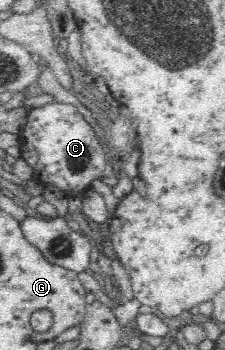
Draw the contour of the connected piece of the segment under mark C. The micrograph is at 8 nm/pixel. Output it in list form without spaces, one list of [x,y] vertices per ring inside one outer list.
[[[54,101],[30,109],[27,122],[18,136],[20,144],[16,152],[54,196],[66,196],[74,201],[91,188],[90,184],[94,184],[94,179],[103,176],[107,159],[100,138],[78,108],[71,104]]]

